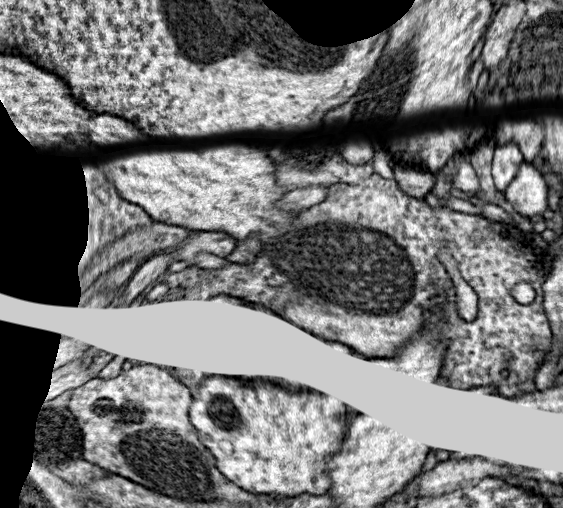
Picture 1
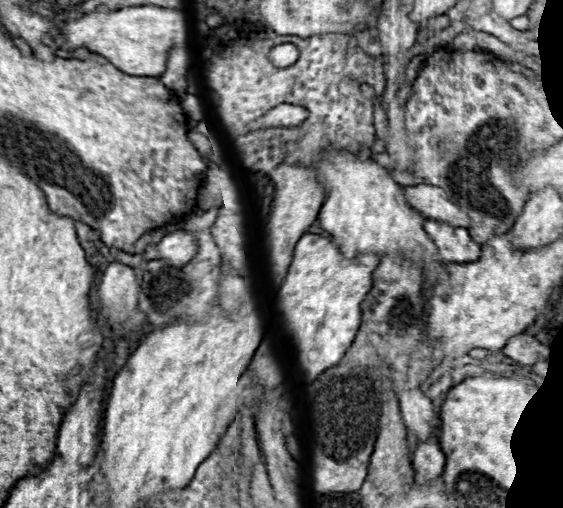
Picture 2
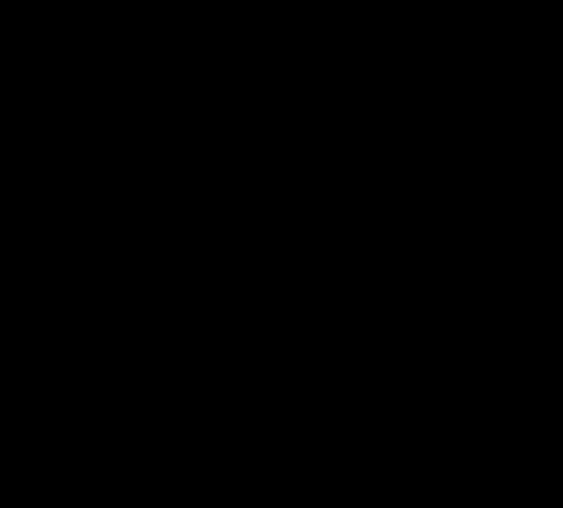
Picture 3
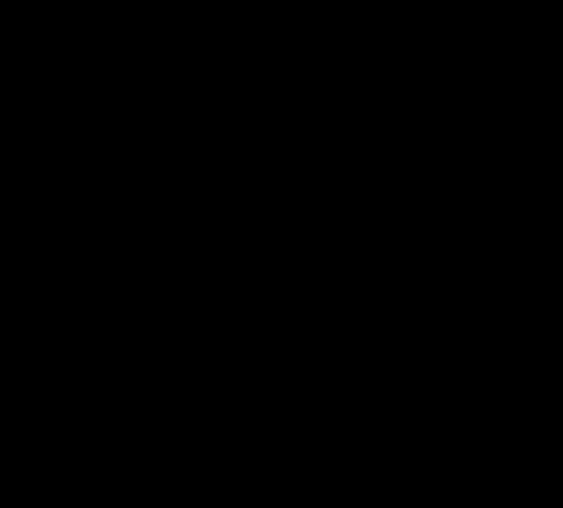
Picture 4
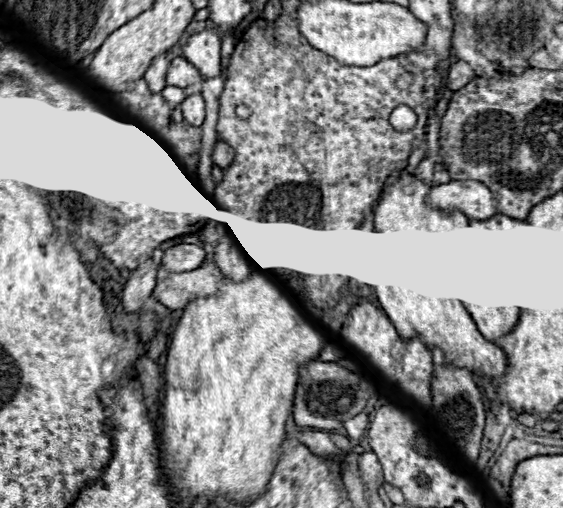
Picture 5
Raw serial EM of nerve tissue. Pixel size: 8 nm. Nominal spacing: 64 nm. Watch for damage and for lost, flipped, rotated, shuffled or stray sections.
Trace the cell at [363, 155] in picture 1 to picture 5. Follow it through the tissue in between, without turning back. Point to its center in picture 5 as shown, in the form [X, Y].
[183, 259]

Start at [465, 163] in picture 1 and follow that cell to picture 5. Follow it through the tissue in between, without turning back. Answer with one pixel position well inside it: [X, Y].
[194, 107]

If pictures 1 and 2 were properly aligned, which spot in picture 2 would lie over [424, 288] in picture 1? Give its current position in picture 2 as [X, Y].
[259, 160]

